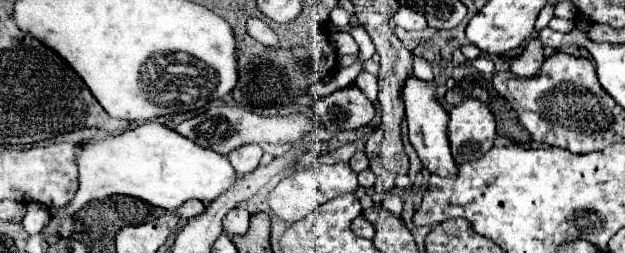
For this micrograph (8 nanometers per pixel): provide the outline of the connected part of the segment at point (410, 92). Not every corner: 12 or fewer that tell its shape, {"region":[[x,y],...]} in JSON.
{"region":[[407,78],[409,142],[441,178],[457,178],[449,114],[435,82]]}

